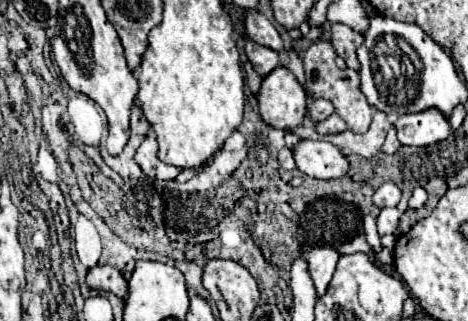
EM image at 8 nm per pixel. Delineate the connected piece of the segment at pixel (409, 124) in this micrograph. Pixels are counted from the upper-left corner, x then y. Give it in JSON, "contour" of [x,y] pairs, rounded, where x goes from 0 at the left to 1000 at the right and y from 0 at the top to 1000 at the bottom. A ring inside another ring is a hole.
{"contour":[[[938,343],[857,361],[844,399],[853,442],[865,455],[917,455],[951,436],[964,417],[964,393]]]}

